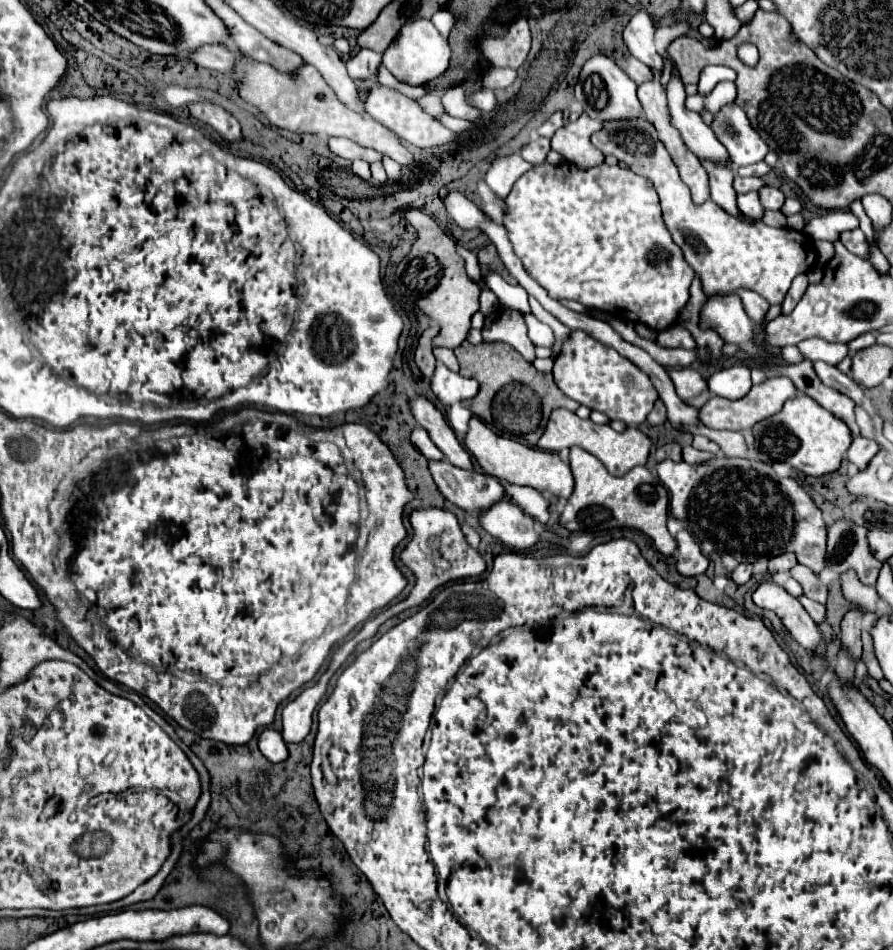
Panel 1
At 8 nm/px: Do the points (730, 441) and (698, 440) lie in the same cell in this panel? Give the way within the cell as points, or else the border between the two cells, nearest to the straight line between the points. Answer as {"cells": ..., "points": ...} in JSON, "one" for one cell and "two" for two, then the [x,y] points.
{"cells":"two","points":[[694,436],[704,435],[705,437],[711,439],[711,441],[714,441],[720,447],[720,455]]}

